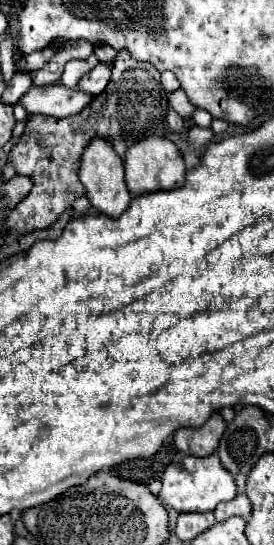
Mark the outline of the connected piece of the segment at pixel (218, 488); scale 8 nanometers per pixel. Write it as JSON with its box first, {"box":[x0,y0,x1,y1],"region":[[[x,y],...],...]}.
{"box":[160,454,238,512],"region":[[[218,454],[198,458],[198,456],[184,456],[178,462],[172,462],[162,476],[162,490],[160,498],[166,506],[174,508],[176,512],[212,512],[216,504],[228,502],[236,498],[238,486],[234,476],[220,464]]]}

